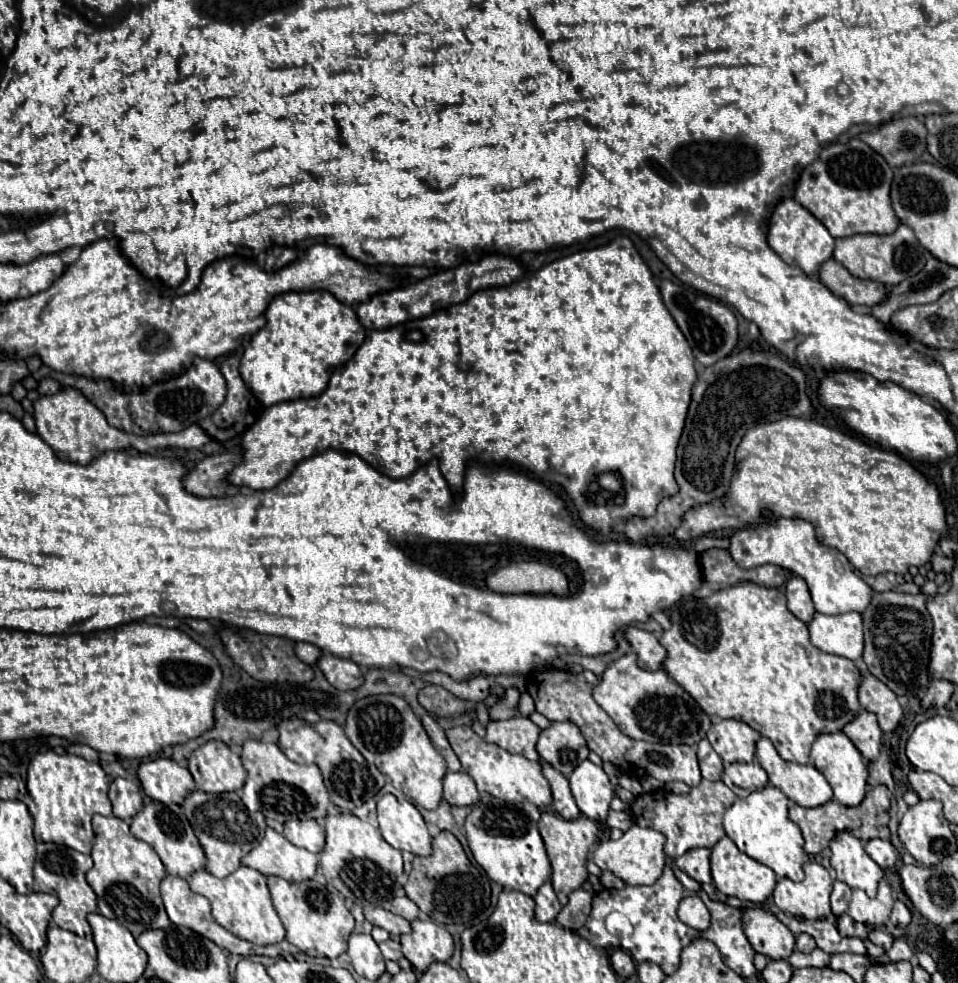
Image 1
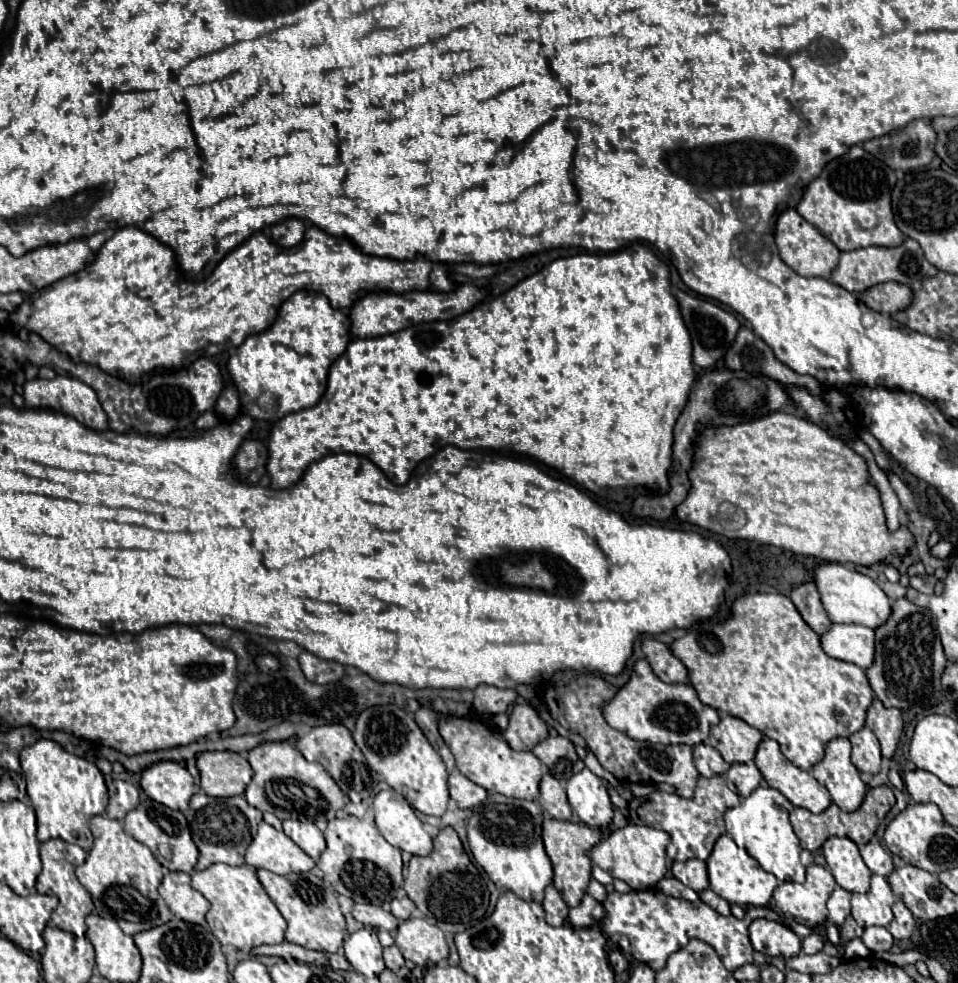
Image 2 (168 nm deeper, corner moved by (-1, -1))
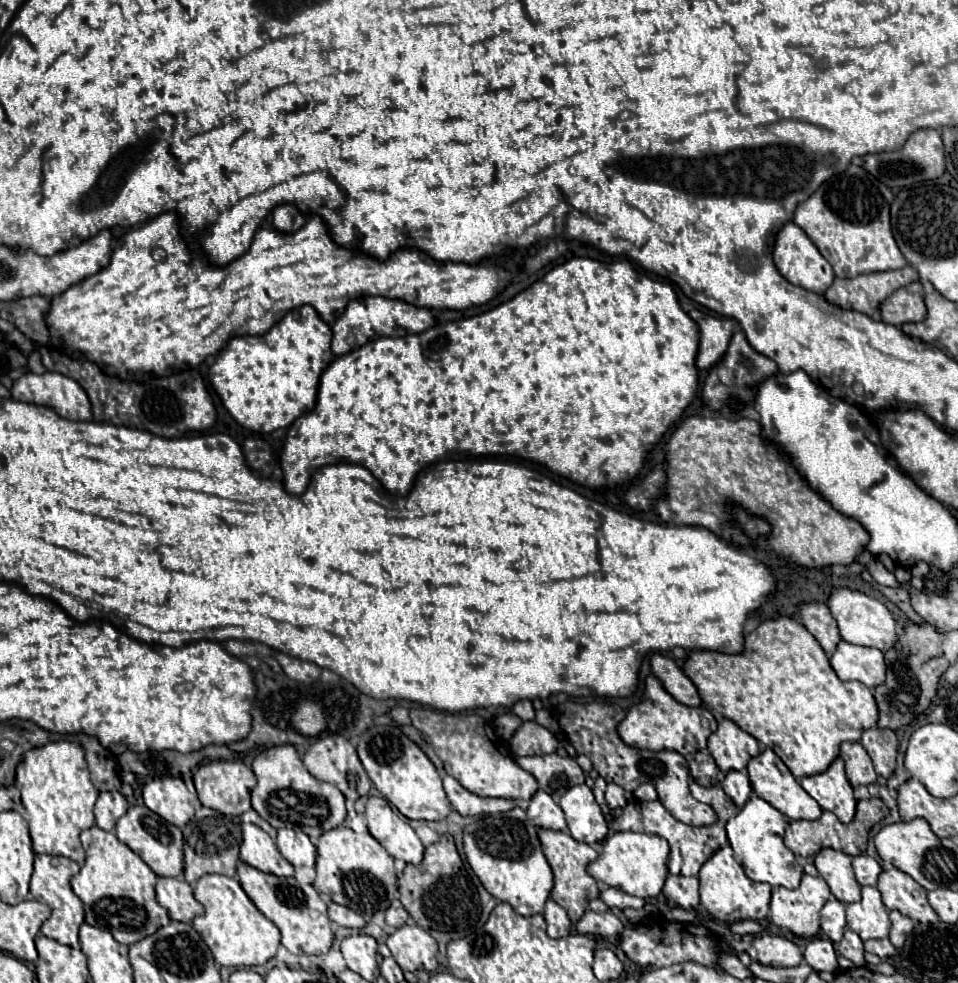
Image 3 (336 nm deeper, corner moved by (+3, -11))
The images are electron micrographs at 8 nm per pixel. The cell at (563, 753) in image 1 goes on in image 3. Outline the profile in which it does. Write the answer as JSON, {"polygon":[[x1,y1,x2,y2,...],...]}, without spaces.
{"polygon":[[558,754,528,756,528,758,514,756,514,760,518,766,522,766,526,772,530,772,536,778,538,786,544,792,550,792,550,796,554,796,554,800,560,800,568,788,578,786,586,780,582,768,570,756,566,756,566,758,562,758]]}

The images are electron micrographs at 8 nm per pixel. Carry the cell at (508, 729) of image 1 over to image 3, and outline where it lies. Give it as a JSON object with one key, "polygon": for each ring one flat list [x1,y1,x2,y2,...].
{"polygon":[[534,720,524,722,510,740,510,748,516,756,536,756,536,754,552,754,558,750,556,736]]}

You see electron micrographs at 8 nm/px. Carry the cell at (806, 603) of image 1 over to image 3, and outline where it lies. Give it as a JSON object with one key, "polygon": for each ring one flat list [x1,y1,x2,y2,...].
{"polygon":[[818,602,804,604,800,608,800,618,802,618,802,624,806,626,806,630,820,642,824,652,828,656,832,656,834,648,842,642,842,636,838,632,838,624,836,624,834,616,830,614,828,606,818,604]]}

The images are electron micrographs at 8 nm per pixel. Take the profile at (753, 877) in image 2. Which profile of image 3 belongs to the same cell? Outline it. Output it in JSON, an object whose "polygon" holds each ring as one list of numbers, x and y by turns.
{"polygon":[[722,846,718,852,712,854,712,858,700,868,698,880,700,880,700,902,706,908,706,912,718,922,732,924,740,920,764,920,770,910,768,908,770,884,750,880,744,874,742,866,734,860,730,846]]}

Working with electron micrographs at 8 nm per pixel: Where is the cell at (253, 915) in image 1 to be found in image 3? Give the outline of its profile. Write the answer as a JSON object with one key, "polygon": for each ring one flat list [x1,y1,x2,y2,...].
{"polygon":[[206,874,194,888,194,898,204,906,204,914,192,920,194,930,210,948,216,964,220,966,256,966,274,958,280,946,280,930,252,904,236,878]]}

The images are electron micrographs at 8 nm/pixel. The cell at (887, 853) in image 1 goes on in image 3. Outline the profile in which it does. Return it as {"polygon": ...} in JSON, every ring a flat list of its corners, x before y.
{"polygon":[[868,854,854,856,852,858,852,868,854,868,854,874,856,874,856,882,860,886,876,886,878,876,882,872,880,864,874,858,870,858]]}

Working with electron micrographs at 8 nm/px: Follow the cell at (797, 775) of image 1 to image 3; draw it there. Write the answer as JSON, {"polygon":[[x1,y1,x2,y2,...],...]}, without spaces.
{"polygon":[[766,748,758,756,754,756,754,760,750,760,750,764,748,764,748,774,750,774,752,790,762,800,772,804,780,814,784,814,784,816,788,816,792,820,818,820,820,818,822,808,818,806,818,802,812,796,806,796,806,790,792,776,792,772,786,768,786,764,774,754,774,750]]}

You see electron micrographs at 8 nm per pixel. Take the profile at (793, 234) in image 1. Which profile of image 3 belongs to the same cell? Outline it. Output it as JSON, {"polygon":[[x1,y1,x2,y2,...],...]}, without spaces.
{"polygon":[[788,222,776,238,774,244,774,264,778,268,778,272,782,272,782,276,786,280,790,280,790,284,800,286,804,290,816,292,816,294,824,294,826,288,832,284,834,280,834,270,832,266,826,262,826,258,818,252,818,248,812,244,812,240,804,234,802,228,798,228,796,224]]}

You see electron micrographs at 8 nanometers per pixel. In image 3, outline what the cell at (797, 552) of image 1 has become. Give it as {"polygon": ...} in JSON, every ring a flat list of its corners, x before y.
{"polygon":[[836,588,830,594,830,612,832,616,838,620,838,628,840,628,840,636,850,642,850,644,858,644,858,646,870,646,870,648,878,648,880,652,888,652,896,642,898,642,898,634,896,634,896,622,892,612,878,602,876,598,870,598,862,592,852,592,848,588]]}

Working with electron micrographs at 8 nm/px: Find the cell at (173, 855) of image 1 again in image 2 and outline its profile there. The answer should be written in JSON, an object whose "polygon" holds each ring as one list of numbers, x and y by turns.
{"polygon":[[144,800,132,812,128,812,128,816,124,820,124,830,138,842,146,844,164,868,168,868,172,872,174,870,186,872,186,874,194,872,196,862,198,862,198,848,190,836,190,828,188,828,188,822,182,812,170,810,168,806,158,804,154,800]]}

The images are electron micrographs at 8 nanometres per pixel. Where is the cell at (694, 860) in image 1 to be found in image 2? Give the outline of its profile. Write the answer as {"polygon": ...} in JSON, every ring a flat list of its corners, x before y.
{"polygon":[[692,858,692,860,686,860,686,862,674,862,674,876,690,886,692,890,700,892,704,888,708,888,708,872,706,872,706,862,698,860,698,858]]}

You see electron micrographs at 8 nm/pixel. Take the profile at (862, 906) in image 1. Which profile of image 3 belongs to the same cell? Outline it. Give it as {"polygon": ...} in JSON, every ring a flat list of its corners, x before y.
{"polygon":[[864,886,862,900,856,904,846,906,848,928,854,930,862,940,870,938,886,938,890,932,890,918,888,910,882,904,878,888]]}

